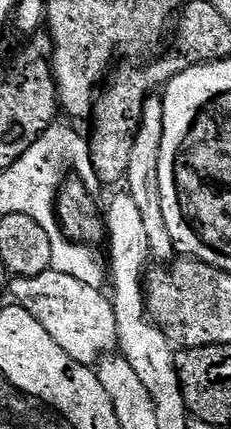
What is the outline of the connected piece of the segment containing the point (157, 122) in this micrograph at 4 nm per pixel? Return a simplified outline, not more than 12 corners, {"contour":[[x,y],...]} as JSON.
{"contour":[[147,95],[124,188],[140,209],[151,257],[176,253],[160,202],[164,102]]}

